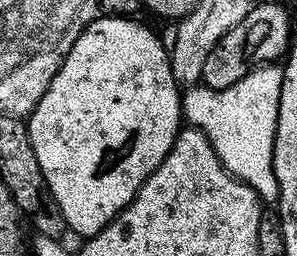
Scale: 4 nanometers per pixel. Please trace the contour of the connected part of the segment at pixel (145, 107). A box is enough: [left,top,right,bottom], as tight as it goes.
[27,16,181,236]

